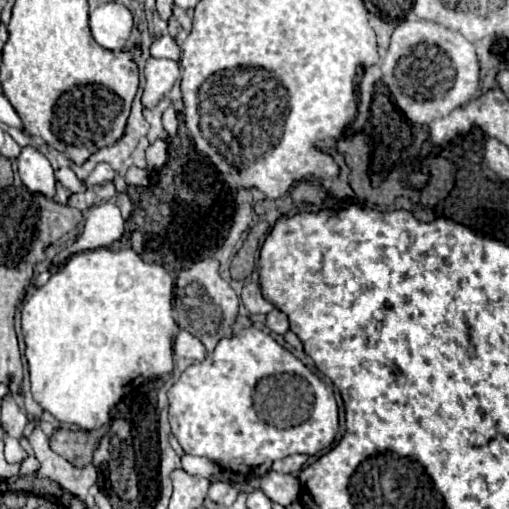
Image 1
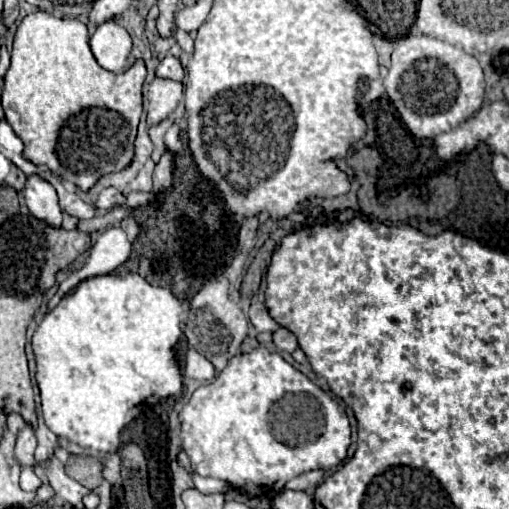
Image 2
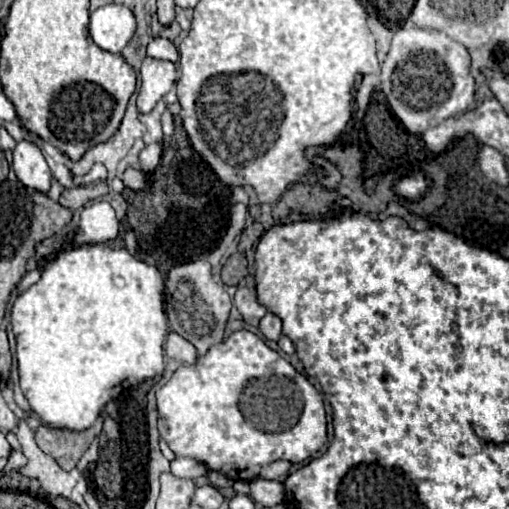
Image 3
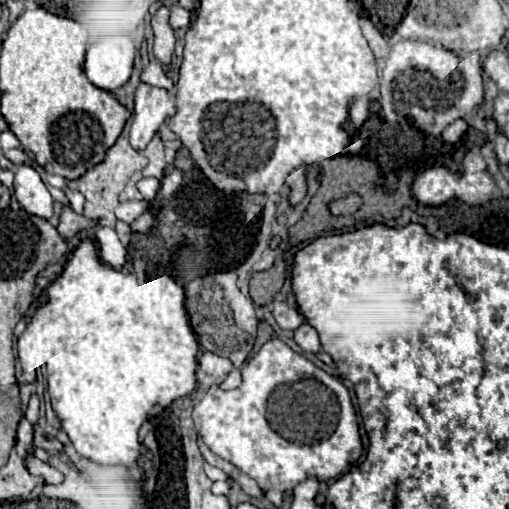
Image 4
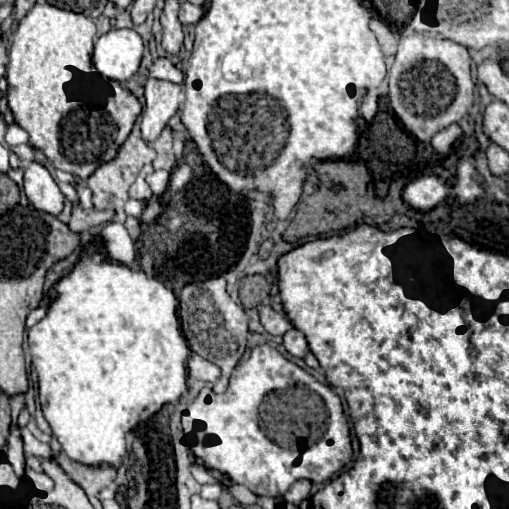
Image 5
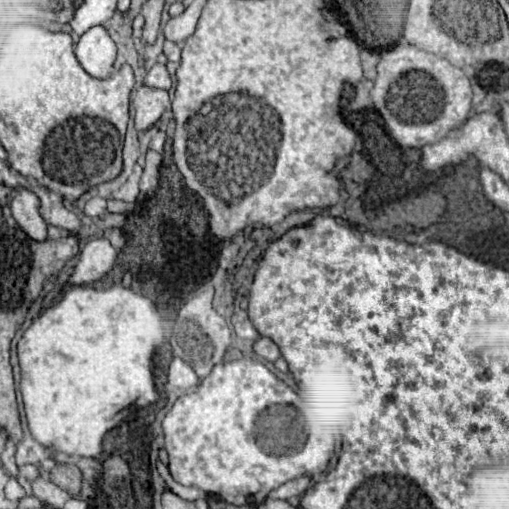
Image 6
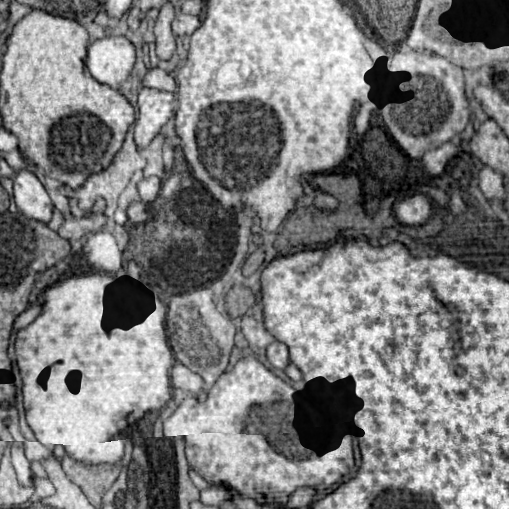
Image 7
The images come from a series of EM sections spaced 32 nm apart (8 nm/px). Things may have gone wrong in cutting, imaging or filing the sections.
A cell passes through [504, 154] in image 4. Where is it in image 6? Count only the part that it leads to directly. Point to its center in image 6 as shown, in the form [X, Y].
[495, 189]

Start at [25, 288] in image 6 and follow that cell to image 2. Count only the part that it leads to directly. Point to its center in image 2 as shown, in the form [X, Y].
[22, 261]

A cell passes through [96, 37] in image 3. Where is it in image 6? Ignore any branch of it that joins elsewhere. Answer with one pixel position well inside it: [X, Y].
[96, 52]

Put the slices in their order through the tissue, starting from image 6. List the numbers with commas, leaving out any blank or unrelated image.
6, 2, 1, 3, 7, 5, 4

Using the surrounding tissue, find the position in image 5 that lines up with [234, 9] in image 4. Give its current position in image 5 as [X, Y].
[244, 3]

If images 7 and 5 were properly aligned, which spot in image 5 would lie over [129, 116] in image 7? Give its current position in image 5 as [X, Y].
[137, 108]

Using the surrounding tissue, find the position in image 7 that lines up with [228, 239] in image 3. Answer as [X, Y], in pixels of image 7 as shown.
[231, 267]

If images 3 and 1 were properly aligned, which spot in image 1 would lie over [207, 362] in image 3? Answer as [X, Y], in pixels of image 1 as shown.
[217, 359]

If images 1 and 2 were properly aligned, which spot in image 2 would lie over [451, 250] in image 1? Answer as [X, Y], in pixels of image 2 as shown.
[459, 264]

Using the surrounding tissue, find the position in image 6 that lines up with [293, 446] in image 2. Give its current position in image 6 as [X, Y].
[277, 456]

